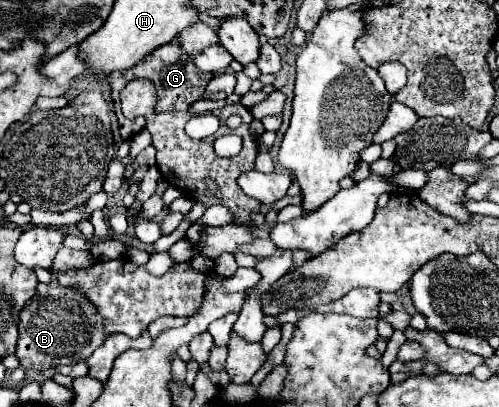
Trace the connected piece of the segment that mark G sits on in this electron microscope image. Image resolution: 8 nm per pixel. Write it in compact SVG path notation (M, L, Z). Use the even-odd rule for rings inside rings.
M169 43L165 47L159 47L157 51L153 51L151 55L147 55L145 59L141 59L135 67L127 69L127 71L113 71L109 73L109 85L111 85L111 97L113 101L117 99L119 91L125 87L127 81L135 79L135 77L145 77L151 79L151 83L155 85L157 91L157 105L155 105L155 113L161 111L187 111L195 101L199 99L225 99L227 95L223 91L215 93L215 95L205 95L207 83L213 79L211 73L201 73L185 55L185 51L179 47L179 43Z

